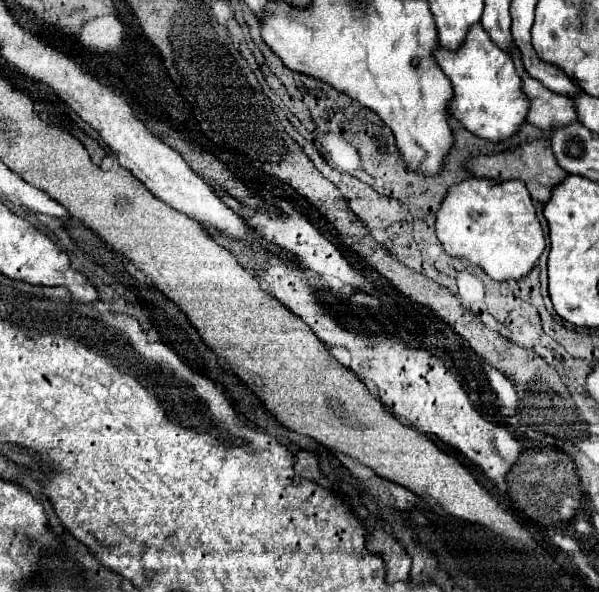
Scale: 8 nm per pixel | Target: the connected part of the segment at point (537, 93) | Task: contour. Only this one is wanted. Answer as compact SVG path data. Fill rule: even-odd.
M516 50L514 56L514 66L518 76L524 82L524 92L530 98L532 106L528 112L528 122L542 128L542 130L554 130L562 126L570 126L572 122L578 122L576 116L576 106L568 96L560 96L548 88L544 88L536 78L530 78L524 72L524 64L520 60L520 52Z

